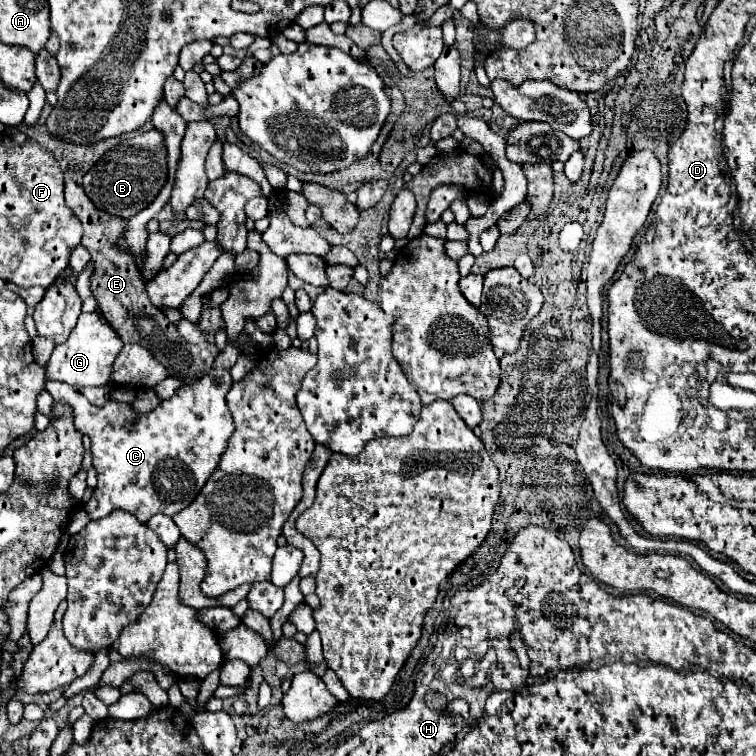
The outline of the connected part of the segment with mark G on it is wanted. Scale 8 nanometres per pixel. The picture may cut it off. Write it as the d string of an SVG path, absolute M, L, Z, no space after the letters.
M82 313L66 343L56 345L52 351L52 357L46 365L46 377L66 381L74 389L82 389L86 385L104 385L108 383L108 369L112 369L112 361L118 357L122 347L124 343L120 335L114 327L110 327L102 313Z

